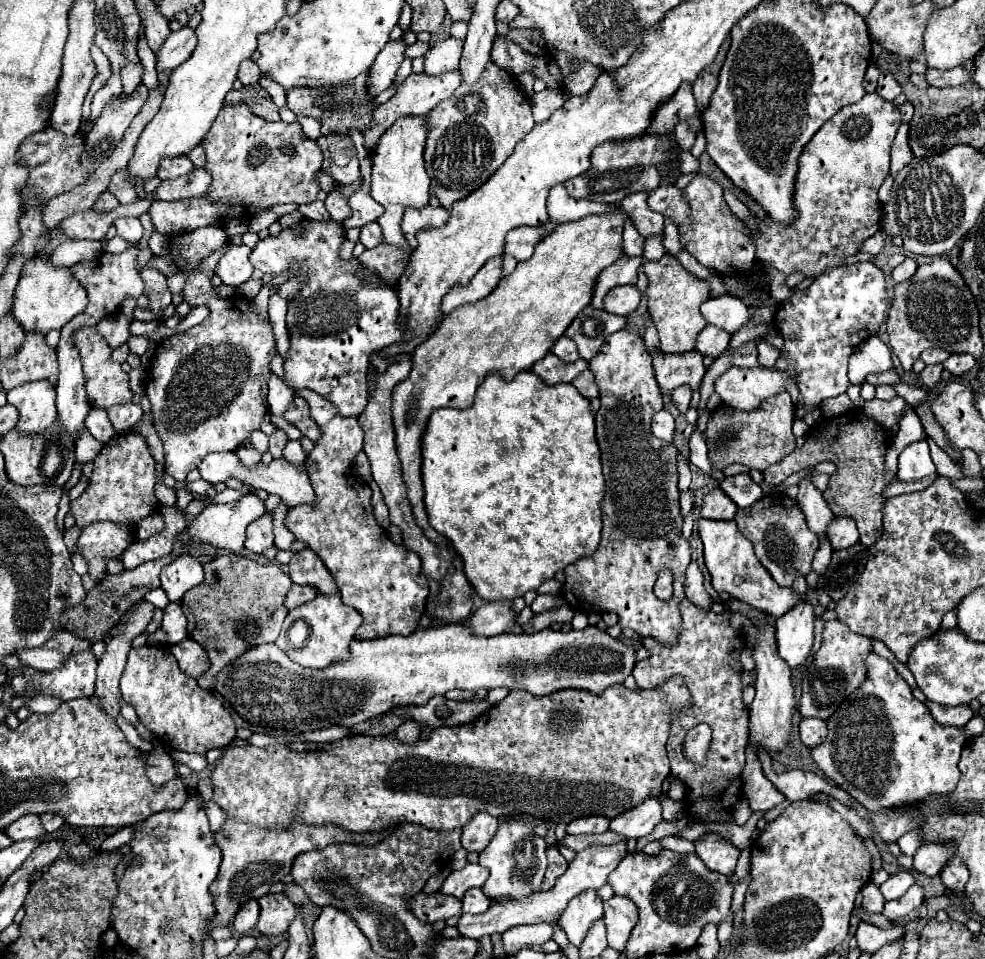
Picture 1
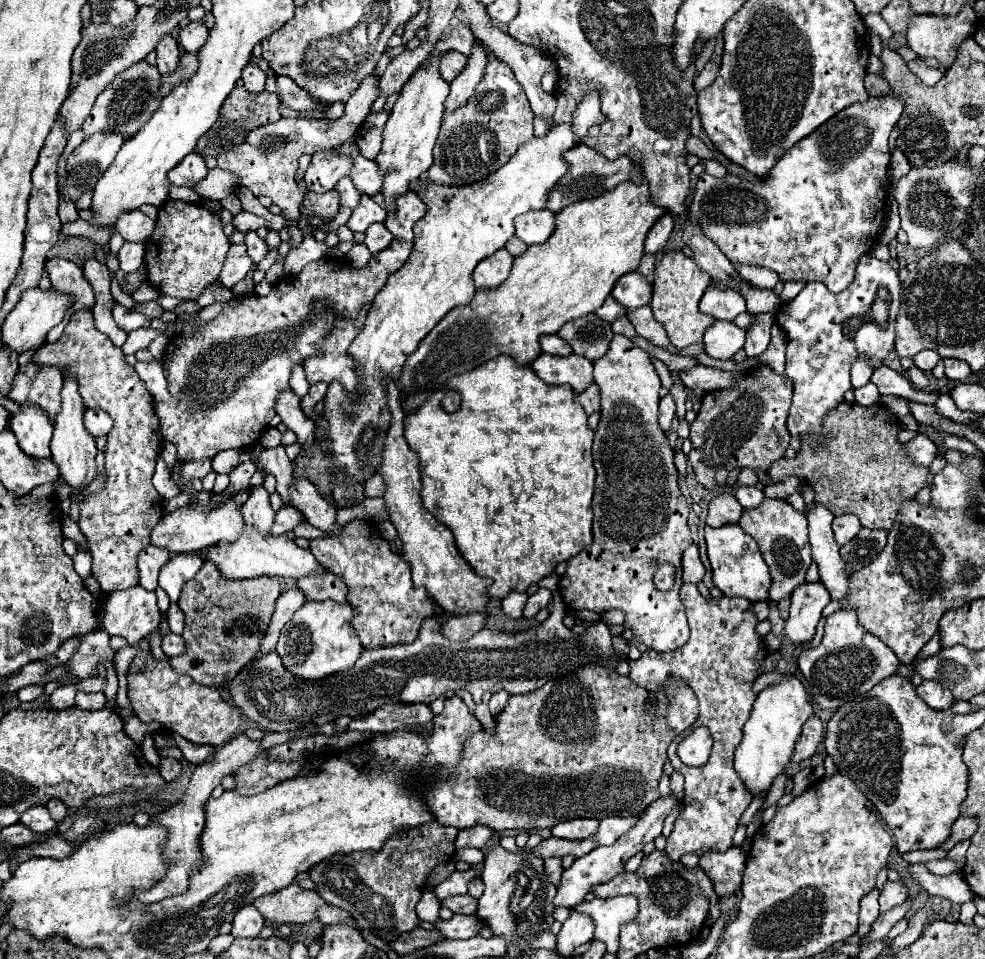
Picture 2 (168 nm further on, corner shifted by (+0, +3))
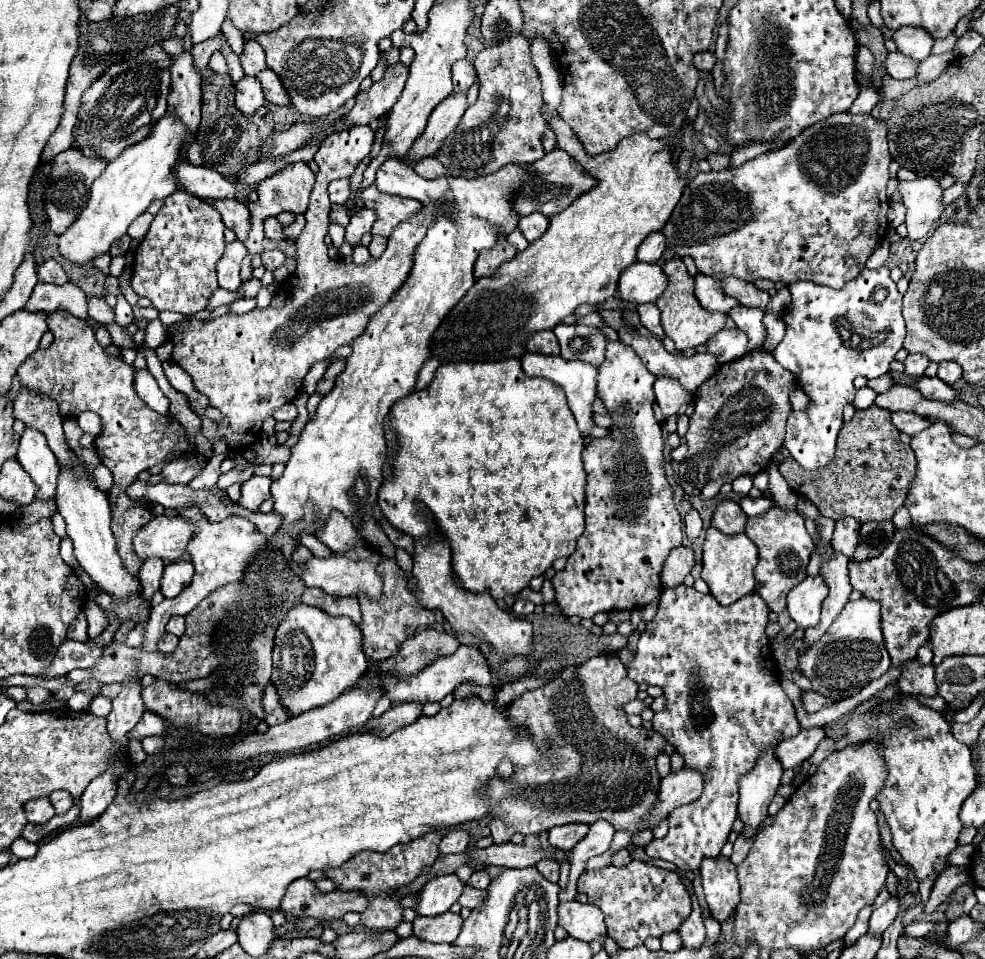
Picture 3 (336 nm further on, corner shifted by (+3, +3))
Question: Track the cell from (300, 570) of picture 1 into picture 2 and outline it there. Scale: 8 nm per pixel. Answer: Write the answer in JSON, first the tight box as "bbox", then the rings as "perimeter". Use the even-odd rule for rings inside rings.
{"bbox":[298,574,348,604],"perimeter":[[[328,574],[328,576],[308,576],[298,580],[298,588],[304,592],[306,600],[334,600],[338,604],[346,604],[348,588],[342,578]]]}

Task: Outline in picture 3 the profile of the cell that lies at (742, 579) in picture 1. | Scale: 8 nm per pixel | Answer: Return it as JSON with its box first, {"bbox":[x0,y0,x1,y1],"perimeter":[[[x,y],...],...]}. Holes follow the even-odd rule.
{"bbox":[701,528,759,606],"perimeter":[[[715,528],[707,530],[707,538],[703,544],[703,572],[701,572],[701,576],[709,584],[711,594],[717,598],[719,604],[729,606],[755,590],[753,570],[757,566],[757,560],[759,560],[757,546],[745,534],[727,536]]]}

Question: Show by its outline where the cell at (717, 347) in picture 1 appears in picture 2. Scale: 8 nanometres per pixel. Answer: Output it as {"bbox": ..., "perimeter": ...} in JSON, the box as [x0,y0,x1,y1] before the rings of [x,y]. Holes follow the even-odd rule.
{"bbox":[704,322,746,360],"perimeter":[[[716,322],[704,334],[704,350],[718,360],[730,360],[744,346],[746,332],[734,322]]]}

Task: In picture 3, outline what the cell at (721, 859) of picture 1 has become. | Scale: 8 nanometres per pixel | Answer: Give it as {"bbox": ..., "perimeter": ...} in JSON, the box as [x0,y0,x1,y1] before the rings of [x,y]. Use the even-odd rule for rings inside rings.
{"bbox":[699,856,739,922],"perimeter":[[[717,856],[703,860],[699,872],[711,916],[719,922],[727,920],[739,904],[739,880],[735,864],[725,856]]]}

